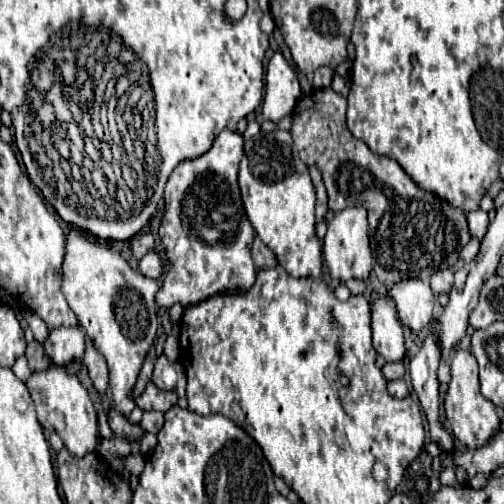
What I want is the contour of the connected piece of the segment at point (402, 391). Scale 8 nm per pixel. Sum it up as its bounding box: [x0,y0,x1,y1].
[388,379,408,399]

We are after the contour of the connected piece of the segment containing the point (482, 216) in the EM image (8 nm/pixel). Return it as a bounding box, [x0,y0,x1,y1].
[468,209,488,239]

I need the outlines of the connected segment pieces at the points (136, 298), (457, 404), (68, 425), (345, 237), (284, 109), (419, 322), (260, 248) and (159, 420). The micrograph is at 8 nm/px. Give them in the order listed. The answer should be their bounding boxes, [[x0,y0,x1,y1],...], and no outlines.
[[62,229,158,417],[444,349,500,449],[26,365,98,457],[322,207,372,281],[262,53,300,121],[390,281,436,333],[252,237,276,269],[140,411,164,433]]

